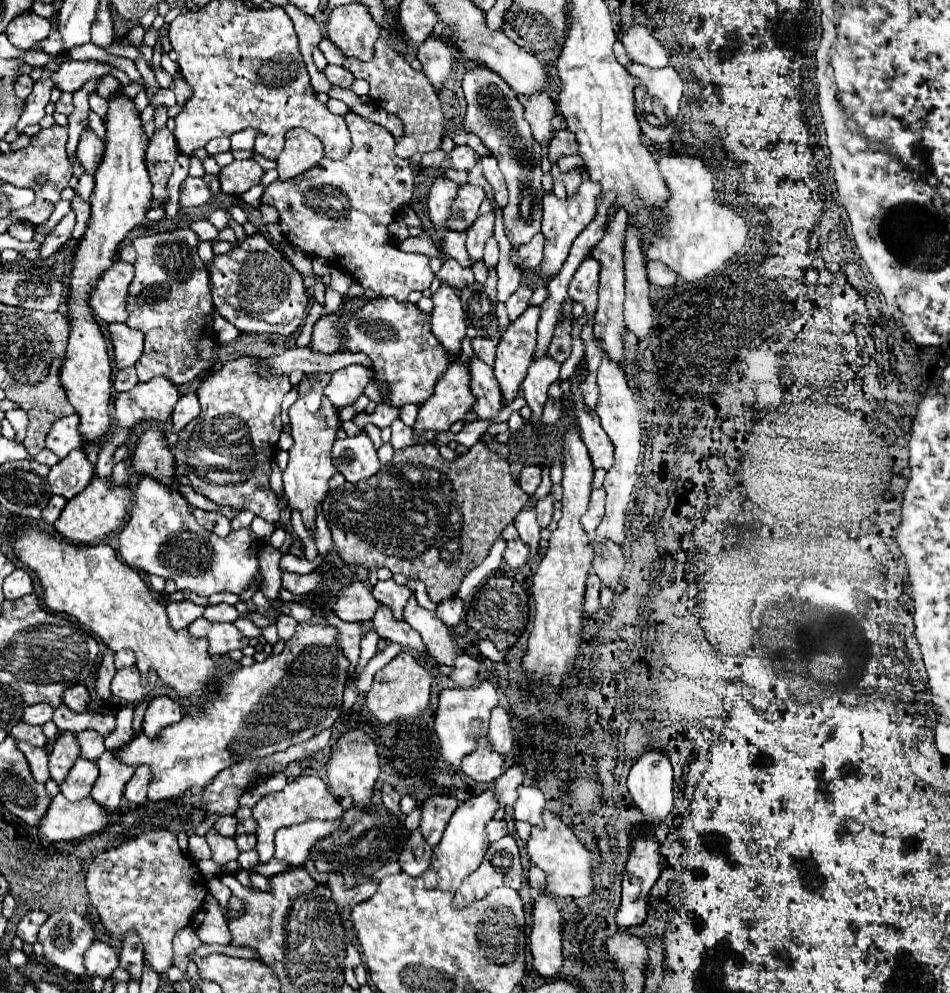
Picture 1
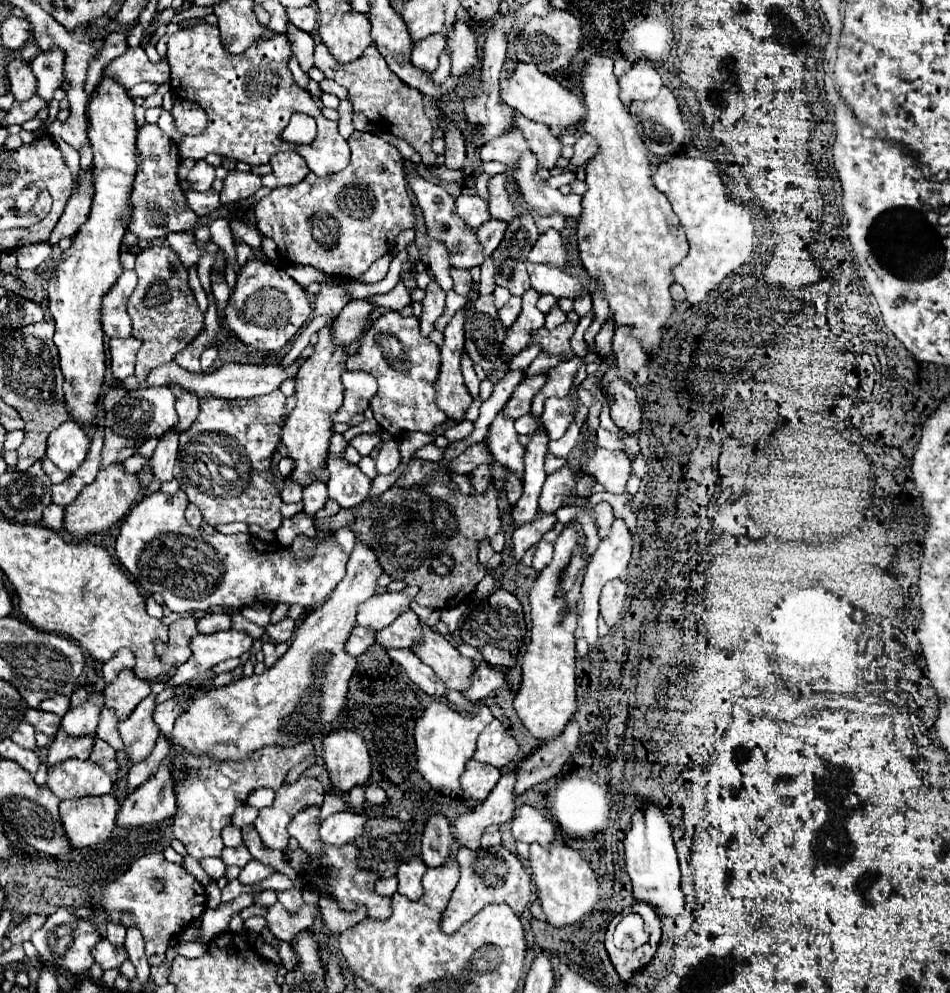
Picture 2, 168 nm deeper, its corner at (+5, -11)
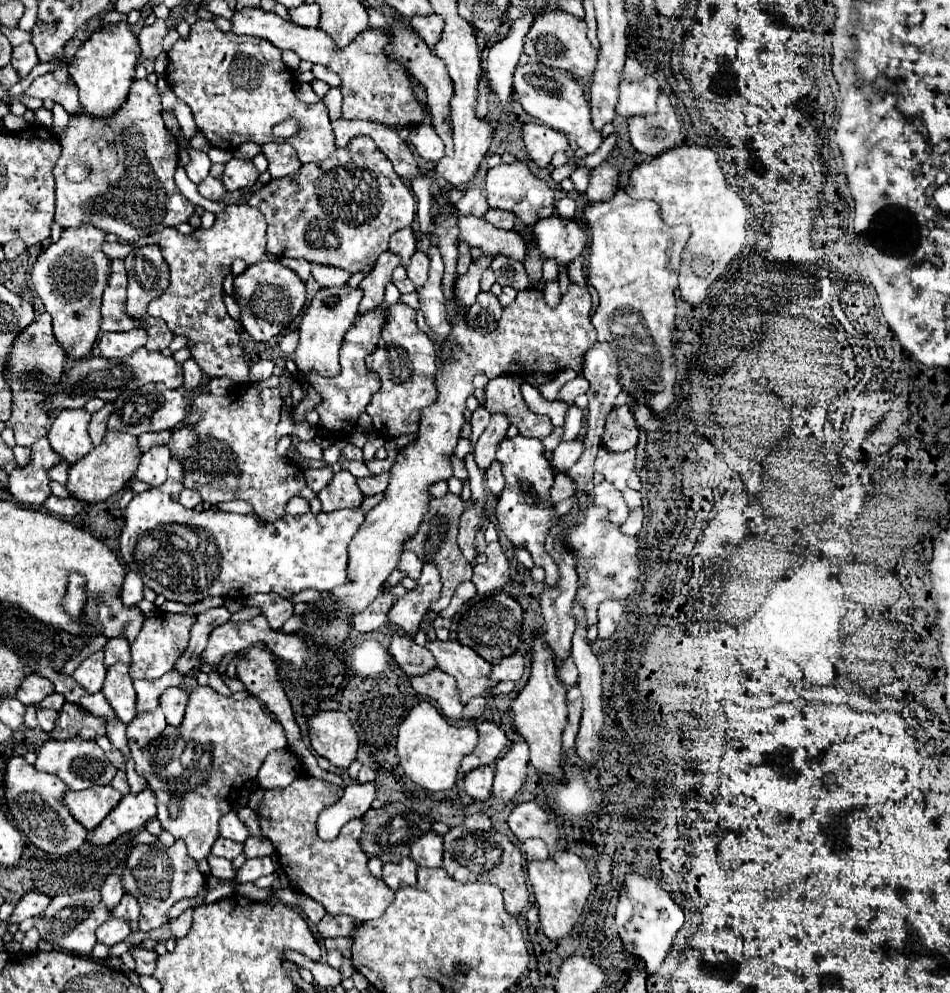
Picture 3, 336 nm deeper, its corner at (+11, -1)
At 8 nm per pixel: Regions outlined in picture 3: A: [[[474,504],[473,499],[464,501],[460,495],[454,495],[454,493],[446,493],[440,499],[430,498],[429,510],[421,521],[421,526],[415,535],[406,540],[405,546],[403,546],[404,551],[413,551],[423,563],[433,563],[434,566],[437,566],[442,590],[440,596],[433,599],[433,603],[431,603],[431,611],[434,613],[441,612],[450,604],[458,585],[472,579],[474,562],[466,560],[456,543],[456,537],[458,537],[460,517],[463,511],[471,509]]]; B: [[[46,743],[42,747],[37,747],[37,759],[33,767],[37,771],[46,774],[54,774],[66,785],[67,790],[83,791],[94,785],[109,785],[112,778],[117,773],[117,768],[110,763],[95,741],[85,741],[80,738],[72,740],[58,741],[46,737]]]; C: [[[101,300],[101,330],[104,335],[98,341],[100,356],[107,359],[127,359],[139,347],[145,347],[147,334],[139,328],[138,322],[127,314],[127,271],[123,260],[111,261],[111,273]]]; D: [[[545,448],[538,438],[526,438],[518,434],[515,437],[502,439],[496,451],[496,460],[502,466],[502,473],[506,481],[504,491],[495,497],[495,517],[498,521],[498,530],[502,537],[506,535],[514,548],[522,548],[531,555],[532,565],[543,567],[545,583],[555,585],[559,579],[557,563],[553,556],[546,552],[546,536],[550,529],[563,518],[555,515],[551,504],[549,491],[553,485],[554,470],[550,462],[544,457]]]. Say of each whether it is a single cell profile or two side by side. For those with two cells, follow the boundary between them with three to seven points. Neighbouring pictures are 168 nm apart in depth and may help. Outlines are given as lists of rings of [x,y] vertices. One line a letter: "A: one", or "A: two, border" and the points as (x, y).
A: one
B: one
C: two, border (138, 328), (134, 327), (127, 331), (104, 332)
D: one

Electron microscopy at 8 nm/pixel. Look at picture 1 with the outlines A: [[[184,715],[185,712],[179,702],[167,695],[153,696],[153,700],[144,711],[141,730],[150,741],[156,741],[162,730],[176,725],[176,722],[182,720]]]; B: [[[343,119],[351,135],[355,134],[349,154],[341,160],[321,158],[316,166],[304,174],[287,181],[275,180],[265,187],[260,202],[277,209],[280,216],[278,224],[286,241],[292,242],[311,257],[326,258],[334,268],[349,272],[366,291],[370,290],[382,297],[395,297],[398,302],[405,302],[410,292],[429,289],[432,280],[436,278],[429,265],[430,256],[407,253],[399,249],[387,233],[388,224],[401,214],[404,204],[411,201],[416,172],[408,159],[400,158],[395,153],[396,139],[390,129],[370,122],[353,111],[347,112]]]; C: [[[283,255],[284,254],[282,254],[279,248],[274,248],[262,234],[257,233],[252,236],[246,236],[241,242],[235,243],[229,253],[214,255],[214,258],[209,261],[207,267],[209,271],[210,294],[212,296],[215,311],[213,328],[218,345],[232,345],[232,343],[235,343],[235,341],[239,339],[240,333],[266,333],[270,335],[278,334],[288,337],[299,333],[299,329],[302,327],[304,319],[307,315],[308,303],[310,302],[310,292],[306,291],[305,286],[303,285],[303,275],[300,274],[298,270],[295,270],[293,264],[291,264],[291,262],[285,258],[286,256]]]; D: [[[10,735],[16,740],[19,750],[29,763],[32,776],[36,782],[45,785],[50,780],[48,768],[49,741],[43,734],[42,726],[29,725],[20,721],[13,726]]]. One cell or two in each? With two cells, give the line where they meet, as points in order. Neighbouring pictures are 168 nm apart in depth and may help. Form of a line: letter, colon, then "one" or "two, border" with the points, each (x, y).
A: one
B: one
C: two, border (215, 312), (227, 321), (239, 333)
D: two, border (17, 743), (26, 742), (46, 749)

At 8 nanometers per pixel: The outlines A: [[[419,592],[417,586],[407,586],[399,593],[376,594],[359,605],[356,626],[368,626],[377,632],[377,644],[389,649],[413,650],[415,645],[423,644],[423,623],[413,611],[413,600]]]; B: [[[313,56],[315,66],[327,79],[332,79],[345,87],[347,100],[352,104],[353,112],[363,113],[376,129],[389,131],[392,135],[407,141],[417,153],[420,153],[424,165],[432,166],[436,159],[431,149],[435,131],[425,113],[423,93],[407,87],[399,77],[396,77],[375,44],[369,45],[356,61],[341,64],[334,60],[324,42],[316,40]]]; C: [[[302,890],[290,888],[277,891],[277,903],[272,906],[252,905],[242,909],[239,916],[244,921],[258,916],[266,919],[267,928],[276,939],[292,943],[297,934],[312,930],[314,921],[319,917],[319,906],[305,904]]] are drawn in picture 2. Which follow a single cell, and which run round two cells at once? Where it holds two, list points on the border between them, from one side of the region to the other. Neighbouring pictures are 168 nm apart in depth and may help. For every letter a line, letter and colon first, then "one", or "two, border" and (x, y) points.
A: two, border (411, 608), (402, 612), (390, 624), (376, 631)
B: one
C: two, border (278, 902), (290, 911), (294, 911), (304, 904)

